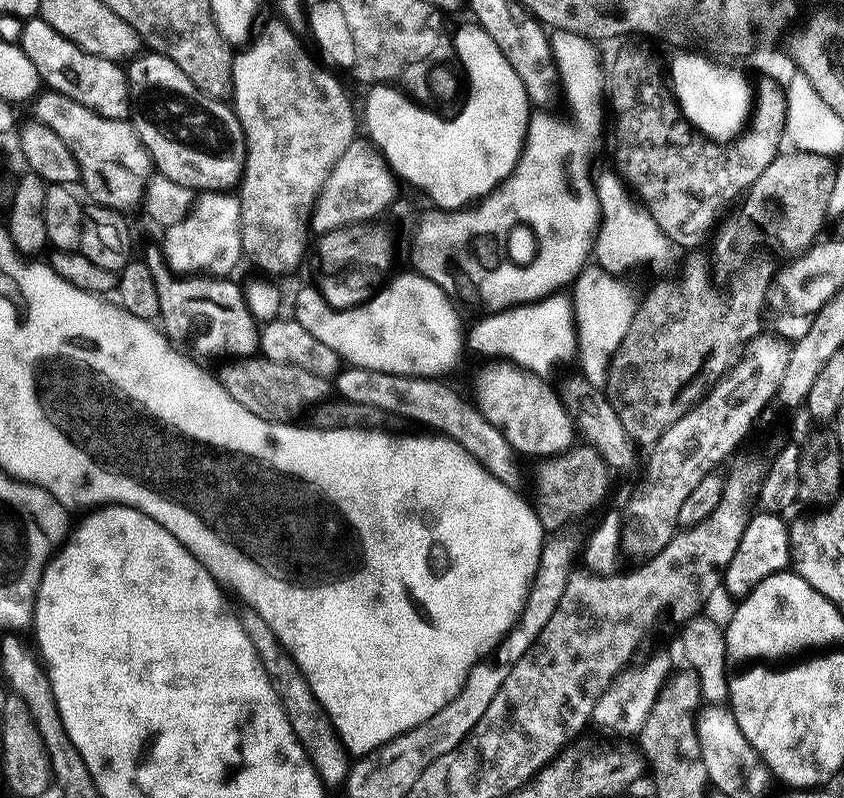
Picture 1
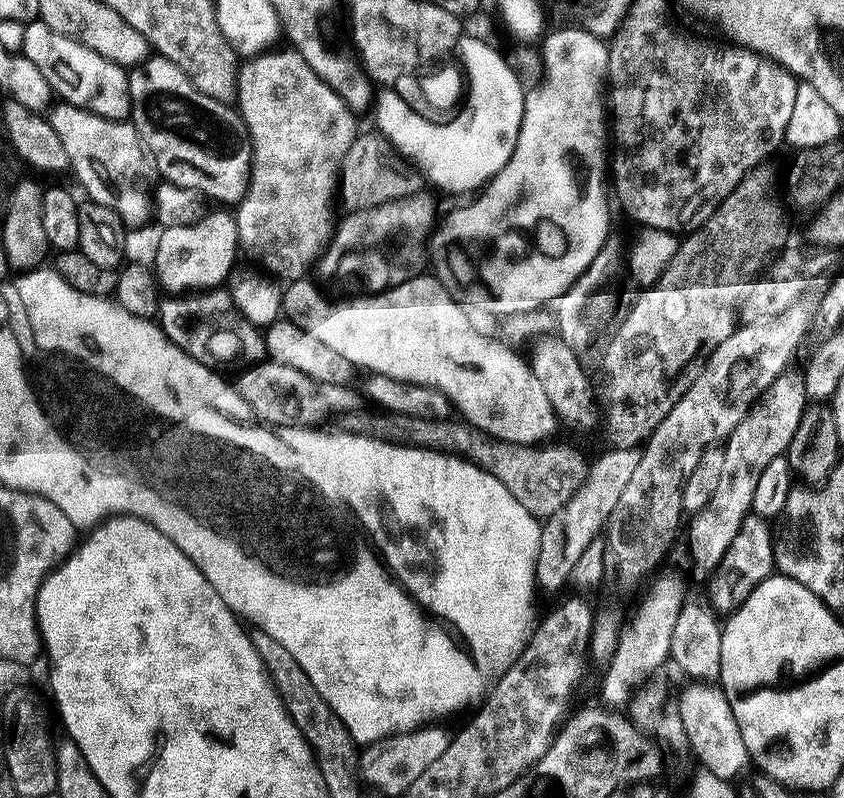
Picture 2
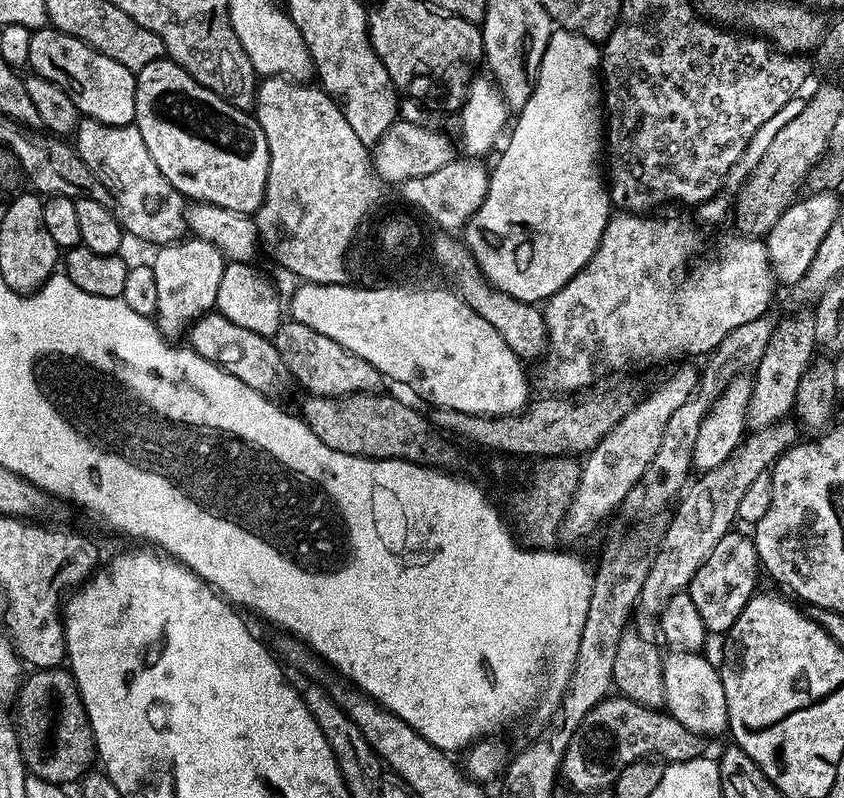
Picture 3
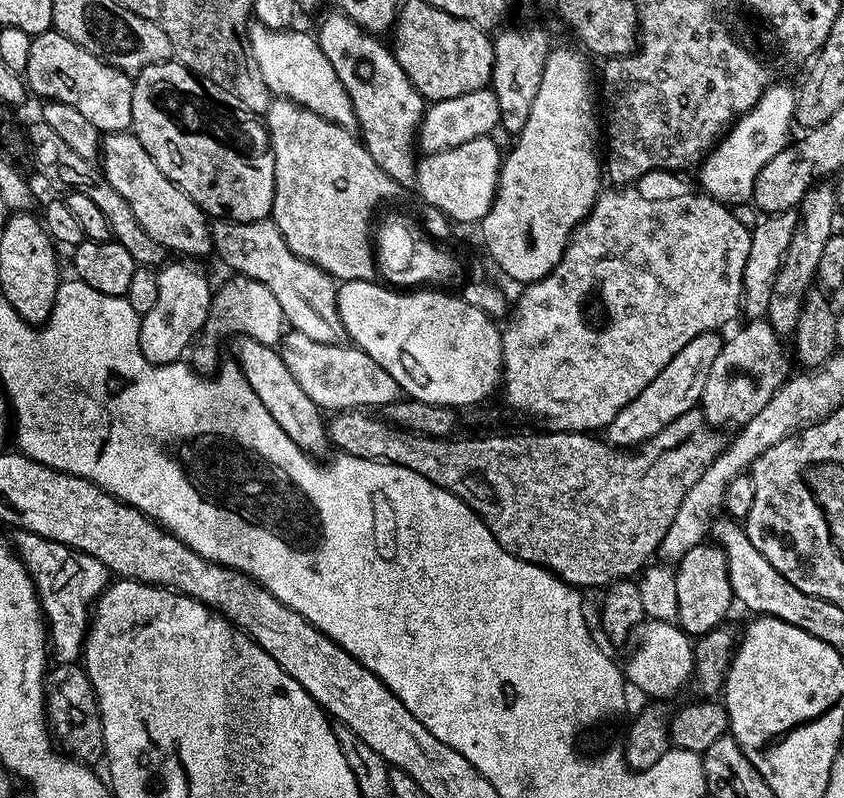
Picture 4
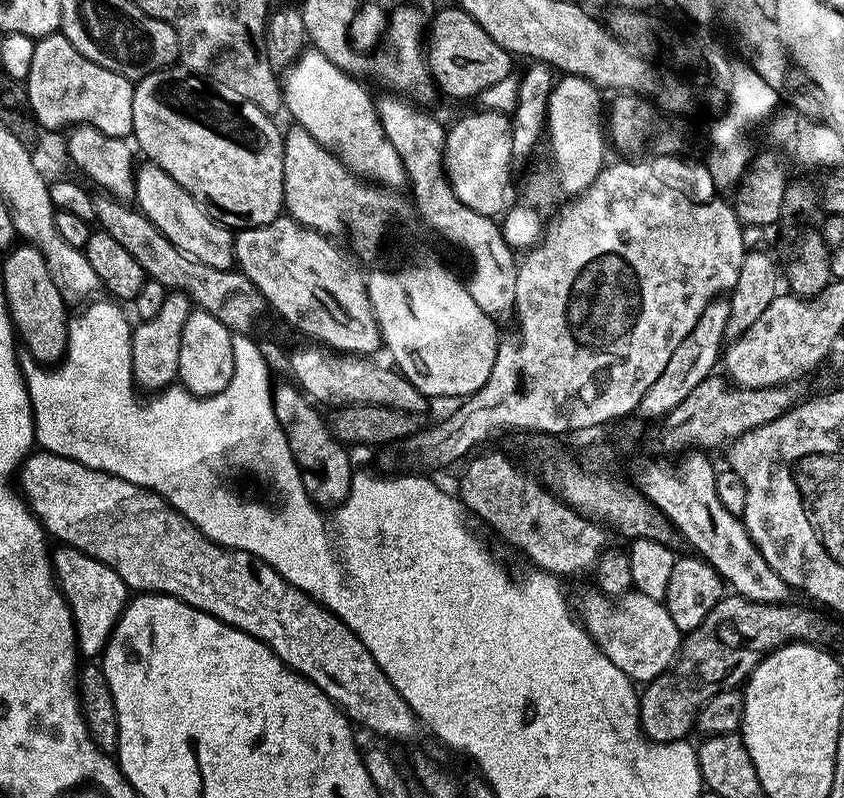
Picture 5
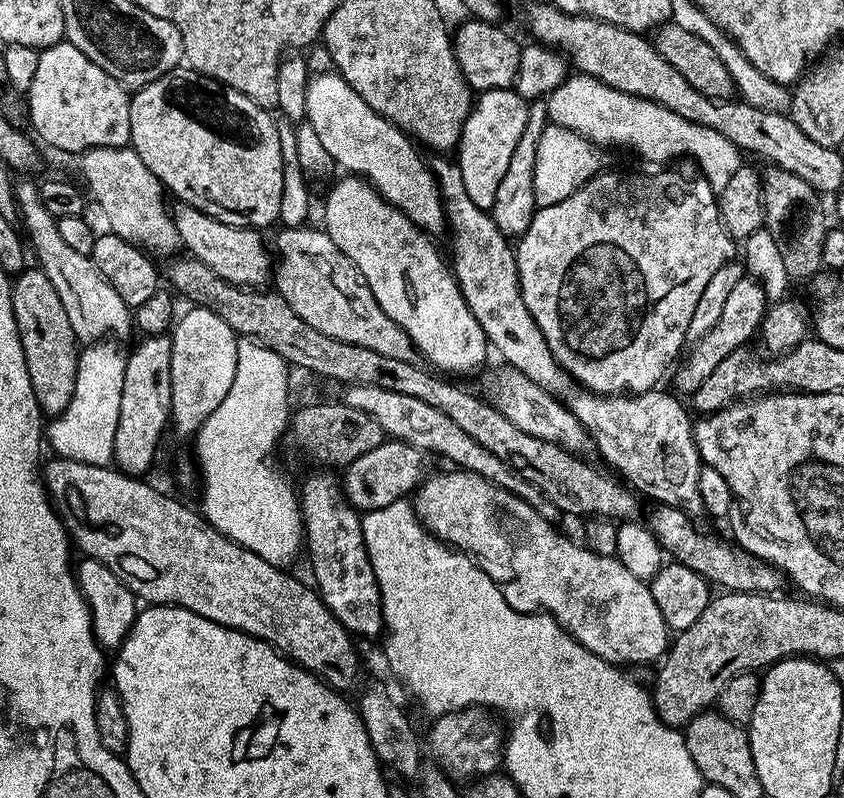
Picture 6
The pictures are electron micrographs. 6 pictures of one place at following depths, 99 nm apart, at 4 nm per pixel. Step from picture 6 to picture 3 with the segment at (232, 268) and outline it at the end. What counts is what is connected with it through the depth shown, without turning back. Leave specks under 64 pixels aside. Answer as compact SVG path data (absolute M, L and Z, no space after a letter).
M84 118L77 123L74 138L76 138L74 147L77 154L82 158L82 162L86 162L86 166L90 166L94 178L98 178L102 186L106 186L115 214L129 237L137 236L148 244L163 246L176 243L188 232L188 222L184 217L185 197L181 196L180 191L168 181L166 174L158 170L158 162L150 158L150 150L146 150L146 142L142 142L142 134L136 129L135 123L110 126Z

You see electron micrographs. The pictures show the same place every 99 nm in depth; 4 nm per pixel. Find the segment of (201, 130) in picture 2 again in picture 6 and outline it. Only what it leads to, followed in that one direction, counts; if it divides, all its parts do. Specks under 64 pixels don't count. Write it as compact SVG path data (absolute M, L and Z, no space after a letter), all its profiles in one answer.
M177 66L172 71L159 76L154 82L135 89L131 93L128 105L130 106L130 147L136 151L138 158L142 158L142 162L146 162L146 170L150 170L150 174L158 177L171 195L173 192L177 196L175 199L179 203L194 206L198 210L202 210L202 214L206 214L218 222L226 222L235 228L265 230L264 228L270 227L272 223L275 225L279 221L282 210L282 170L284 163L282 162L280 130L277 121L274 122L268 117L271 116L269 109L260 108L253 100L246 98L246 94L226 86L220 80L204 76L196 69L187 66Z

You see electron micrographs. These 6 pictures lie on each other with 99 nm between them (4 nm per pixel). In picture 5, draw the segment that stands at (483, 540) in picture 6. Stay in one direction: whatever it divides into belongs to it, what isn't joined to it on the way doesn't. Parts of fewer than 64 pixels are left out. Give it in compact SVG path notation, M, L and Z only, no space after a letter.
M589 586L580 596L580 601L575 601L575 611L578 613L578 619L584 625L590 638L594 638L596 645L626 674L633 682L647 682L658 678L663 672L668 671L676 661L676 653L680 650L682 643L682 633L678 626L674 626L674 618L664 609L661 601L654 598L646 598L646 594L632 590L619 597L618 602L613 597L606 596L595 587Z

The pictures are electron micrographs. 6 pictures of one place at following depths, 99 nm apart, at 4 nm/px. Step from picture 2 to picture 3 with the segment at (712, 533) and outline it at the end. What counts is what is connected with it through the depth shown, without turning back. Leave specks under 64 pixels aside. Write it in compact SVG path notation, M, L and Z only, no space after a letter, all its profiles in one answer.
M807 310L798 313L797 316L786 317L773 330L768 344L766 340L763 350L764 353L754 368L752 397L748 407L748 428L752 430L771 428L781 423L787 412L789 414L795 409L798 384L802 382L802 374L818 352L813 313Z

